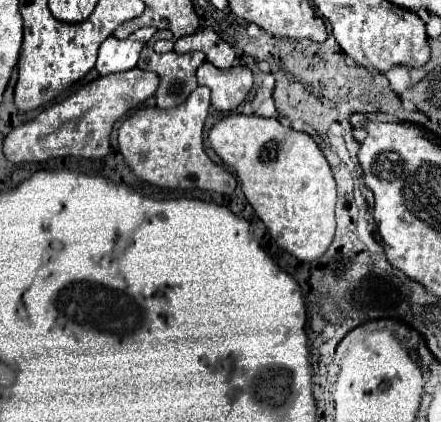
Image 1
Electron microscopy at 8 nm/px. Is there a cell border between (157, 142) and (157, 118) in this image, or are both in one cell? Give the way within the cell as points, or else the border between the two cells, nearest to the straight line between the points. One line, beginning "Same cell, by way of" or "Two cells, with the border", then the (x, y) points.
Same cell, by way of (153, 138)

